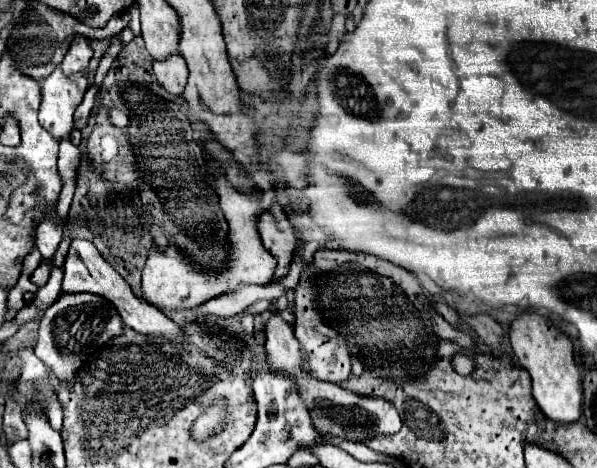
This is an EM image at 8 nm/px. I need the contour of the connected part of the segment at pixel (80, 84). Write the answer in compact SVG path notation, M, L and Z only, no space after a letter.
M59 68L51 76L41 80L41 108L39 122L43 128L63 140L73 130L73 112L81 104L89 82L85 74L65 76Z

